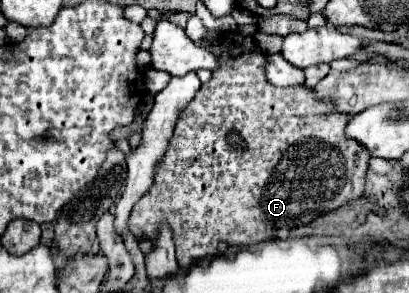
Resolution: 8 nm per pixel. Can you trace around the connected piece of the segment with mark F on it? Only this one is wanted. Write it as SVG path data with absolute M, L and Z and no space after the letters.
M226 32L226 36L216 42L210 44L210 52L214 52L214 56L218 58L220 66L218 70L212 72L212 80L202 84L198 94L192 98L192 102L182 110L182 114L178 116L178 122L176 122L176 128L174 128L174 134L170 138L170 144L168 144L168 150L164 152L164 156L158 160L158 166L156 166L156 176L154 176L154 182L150 186L150 190L134 204L132 212L130 212L130 218L128 218L128 226L132 230L132 234L136 238L142 238L146 236L148 240L156 240L156 232L158 232L158 224L164 220L168 220L172 232L174 232L174 242L176 242L176 258L178 258L178 264L182 268L190 266L194 260L200 260L208 254L216 254L218 252L218 244L224 240L228 242L230 246L238 246L238 248L246 248L246 246L252 246L252 244L260 244L264 240L270 240L274 238L276 230L278 228L298 228L298 226L306 226L310 224L314 218L318 218L320 214L324 212L330 212L346 202L352 202L354 198L360 198L364 194L364 178L366 178L366 170L368 170L368 160L370 156L366 154L366 150L362 150L358 146L358 142L350 142L346 136L344 136L344 128L346 128L346 122L348 122L348 116L346 114L334 114L330 110L330 104L328 102L318 102L314 98L314 92L304 88L304 86L292 86L292 88L278 88L278 86L272 86L266 78L266 54L258 48L256 40L252 36L244 36L244 34L238 34L236 32Z

